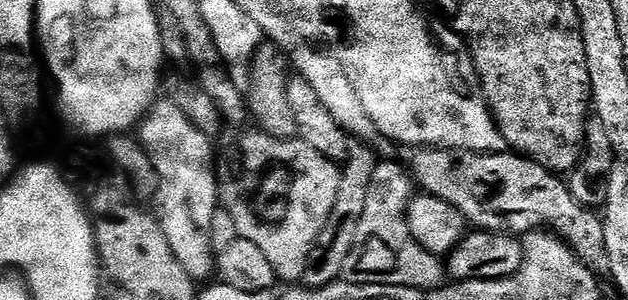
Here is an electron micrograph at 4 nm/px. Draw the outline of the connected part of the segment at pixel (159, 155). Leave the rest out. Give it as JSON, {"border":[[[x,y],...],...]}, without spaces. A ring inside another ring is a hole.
{"border":[[[170,100],[156,101],[147,111],[137,130],[138,141],[149,156],[153,168],[157,168],[159,192],[157,217],[159,227],[173,248],[173,256],[189,272],[193,280],[207,278],[217,270],[217,258],[211,249],[211,225],[219,200],[217,154],[211,151],[212,139],[198,131]]]}

